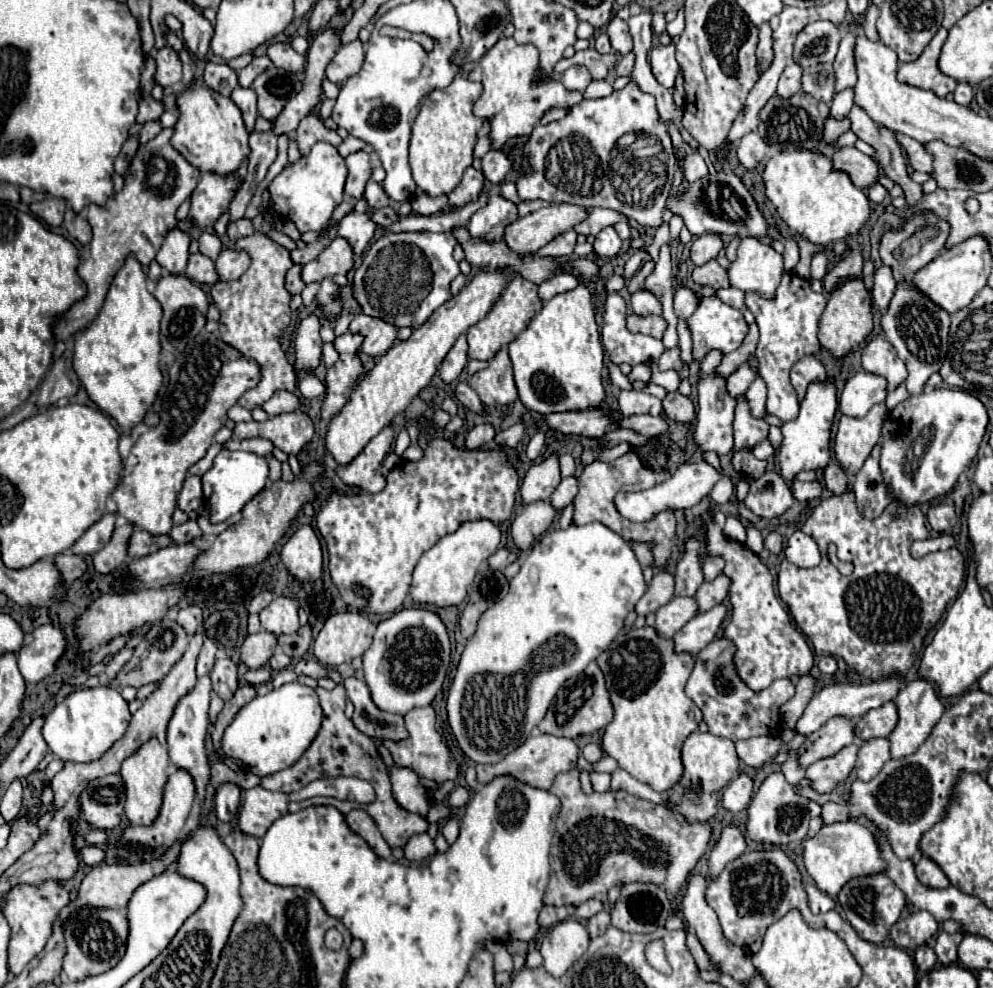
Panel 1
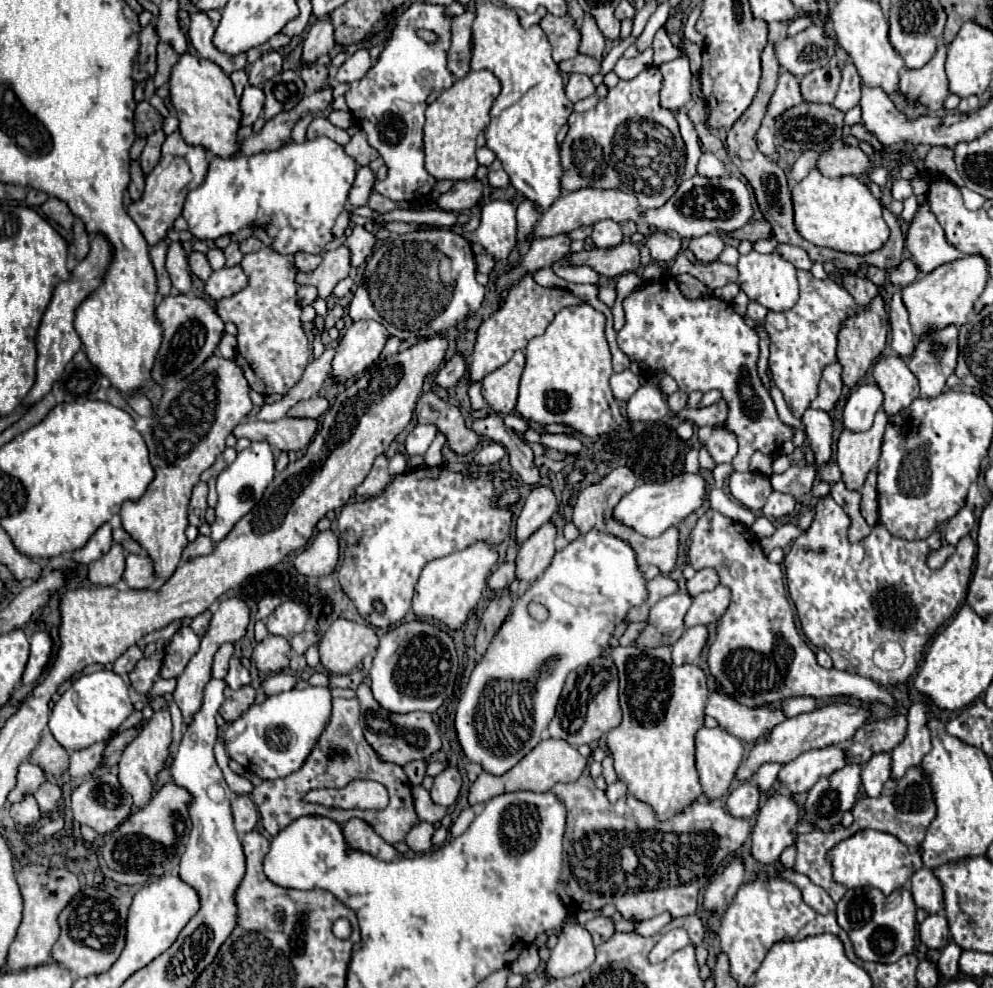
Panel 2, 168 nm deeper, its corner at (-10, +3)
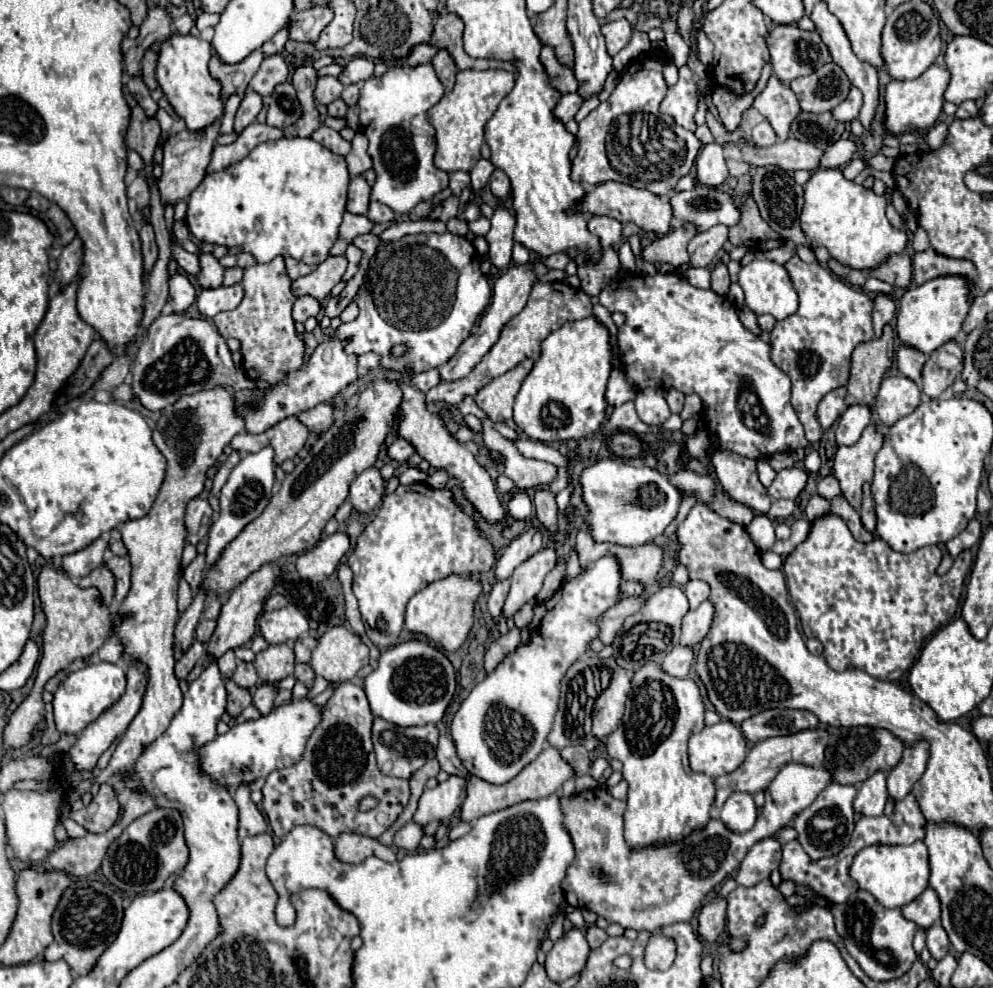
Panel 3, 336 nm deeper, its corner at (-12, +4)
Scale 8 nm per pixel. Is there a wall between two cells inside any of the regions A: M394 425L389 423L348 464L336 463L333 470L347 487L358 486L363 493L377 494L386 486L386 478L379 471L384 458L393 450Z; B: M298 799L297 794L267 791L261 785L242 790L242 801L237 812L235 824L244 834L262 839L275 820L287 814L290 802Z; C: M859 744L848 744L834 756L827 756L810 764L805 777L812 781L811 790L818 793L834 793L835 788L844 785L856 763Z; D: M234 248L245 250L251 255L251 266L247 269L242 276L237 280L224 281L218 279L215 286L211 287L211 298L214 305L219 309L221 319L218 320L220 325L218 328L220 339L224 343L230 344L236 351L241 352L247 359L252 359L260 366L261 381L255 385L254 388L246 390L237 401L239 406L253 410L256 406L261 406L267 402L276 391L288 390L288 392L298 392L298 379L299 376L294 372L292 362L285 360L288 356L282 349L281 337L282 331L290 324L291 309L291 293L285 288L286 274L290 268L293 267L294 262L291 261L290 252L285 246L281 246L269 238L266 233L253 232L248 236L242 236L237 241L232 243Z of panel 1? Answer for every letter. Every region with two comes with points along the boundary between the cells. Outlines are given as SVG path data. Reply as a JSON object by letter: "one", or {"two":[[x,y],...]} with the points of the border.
{"A":"one","B":"one","C":"one","D":"one"}

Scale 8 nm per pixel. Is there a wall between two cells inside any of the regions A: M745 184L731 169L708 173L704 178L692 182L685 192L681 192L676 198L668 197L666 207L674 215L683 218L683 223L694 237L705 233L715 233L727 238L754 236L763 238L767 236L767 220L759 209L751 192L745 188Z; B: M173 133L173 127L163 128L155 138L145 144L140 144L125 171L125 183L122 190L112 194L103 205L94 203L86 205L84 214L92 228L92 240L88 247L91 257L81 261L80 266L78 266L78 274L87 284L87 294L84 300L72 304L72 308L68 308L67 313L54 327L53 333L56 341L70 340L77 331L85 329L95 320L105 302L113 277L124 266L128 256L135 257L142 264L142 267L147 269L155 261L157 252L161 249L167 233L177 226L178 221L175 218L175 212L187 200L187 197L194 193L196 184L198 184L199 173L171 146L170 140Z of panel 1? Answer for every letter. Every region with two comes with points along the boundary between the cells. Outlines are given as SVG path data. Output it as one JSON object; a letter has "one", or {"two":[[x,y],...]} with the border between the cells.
{"A":"one","B":"one"}

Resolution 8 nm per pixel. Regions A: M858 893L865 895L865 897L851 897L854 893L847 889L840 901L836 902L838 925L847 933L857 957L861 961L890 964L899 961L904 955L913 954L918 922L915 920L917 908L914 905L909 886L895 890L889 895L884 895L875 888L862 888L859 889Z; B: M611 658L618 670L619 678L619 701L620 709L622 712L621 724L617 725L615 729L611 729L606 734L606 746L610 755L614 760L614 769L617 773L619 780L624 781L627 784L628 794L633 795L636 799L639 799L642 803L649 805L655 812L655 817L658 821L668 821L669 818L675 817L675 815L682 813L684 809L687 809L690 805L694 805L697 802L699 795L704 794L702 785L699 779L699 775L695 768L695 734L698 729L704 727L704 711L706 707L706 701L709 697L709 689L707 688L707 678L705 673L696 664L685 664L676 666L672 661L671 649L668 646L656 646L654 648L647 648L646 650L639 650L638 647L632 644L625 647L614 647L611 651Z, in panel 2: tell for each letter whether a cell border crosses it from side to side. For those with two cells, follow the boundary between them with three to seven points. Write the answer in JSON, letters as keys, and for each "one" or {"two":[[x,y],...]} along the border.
{"A":"one","B":"one"}

